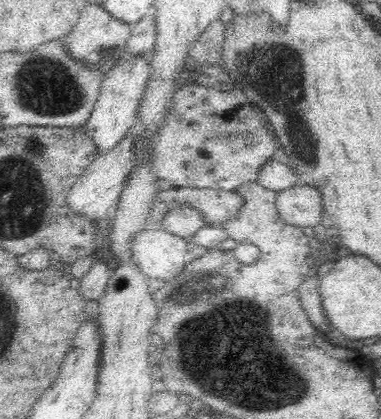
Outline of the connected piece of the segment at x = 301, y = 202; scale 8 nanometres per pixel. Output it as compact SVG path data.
M298 184L278 193L276 208L285 224L297 228L315 227L322 221L321 193L307 184Z

